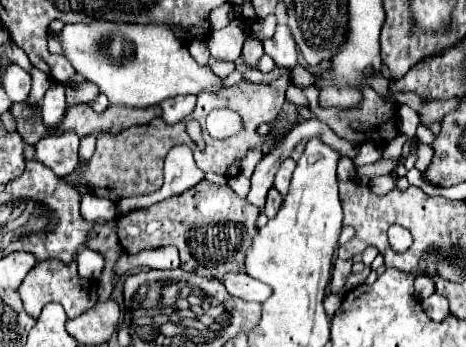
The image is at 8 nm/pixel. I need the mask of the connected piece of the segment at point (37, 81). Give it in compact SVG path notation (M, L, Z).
M32 69L30 71L30 75L32 75L32 93L30 93L30 101L40 101L43 99L48 87L53 83L50 76L45 74L40 69Z

